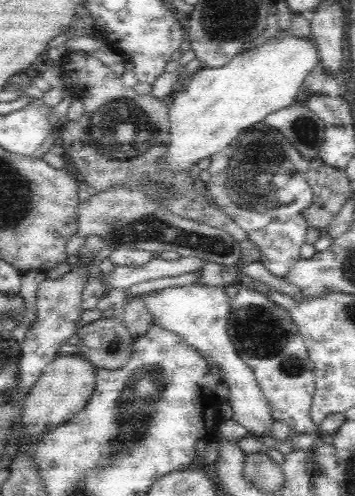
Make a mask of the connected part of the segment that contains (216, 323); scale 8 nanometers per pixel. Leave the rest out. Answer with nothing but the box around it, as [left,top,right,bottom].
[143,284,274,439]

